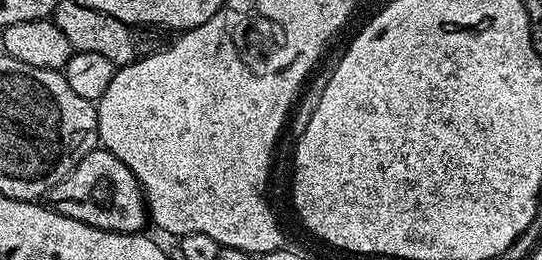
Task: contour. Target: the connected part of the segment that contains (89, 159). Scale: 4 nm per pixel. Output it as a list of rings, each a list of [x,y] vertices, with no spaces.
[[[102,148],[90,150],[71,169],[69,176],[65,176],[65,180],[61,180],[51,189],[49,202],[59,214],[69,216],[73,220],[81,220],[81,224],[89,224],[93,228],[101,228],[118,234],[138,234],[144,229],[143,225],[148,225],[149,222],[149,214],[145,209],[143,197],[143,186],[137,180],[137,176],[133,176],[133,172],[129,172],[129,168],[125,168],[125,164],[117,160],[117,156],[113,156]]]

